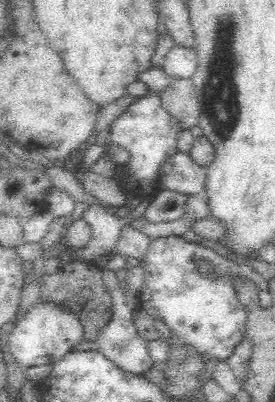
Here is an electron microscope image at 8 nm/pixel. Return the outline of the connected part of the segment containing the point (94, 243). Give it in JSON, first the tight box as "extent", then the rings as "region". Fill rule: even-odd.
{"extent":[82,202,124,260],"region":[[[98,202],[92,203],[83,217],[90,225],[90,240],[82,246],[82,256],[85,260],[96,260],[100,256],[114,253],[124,226],[124,217],[108,214]]]}

